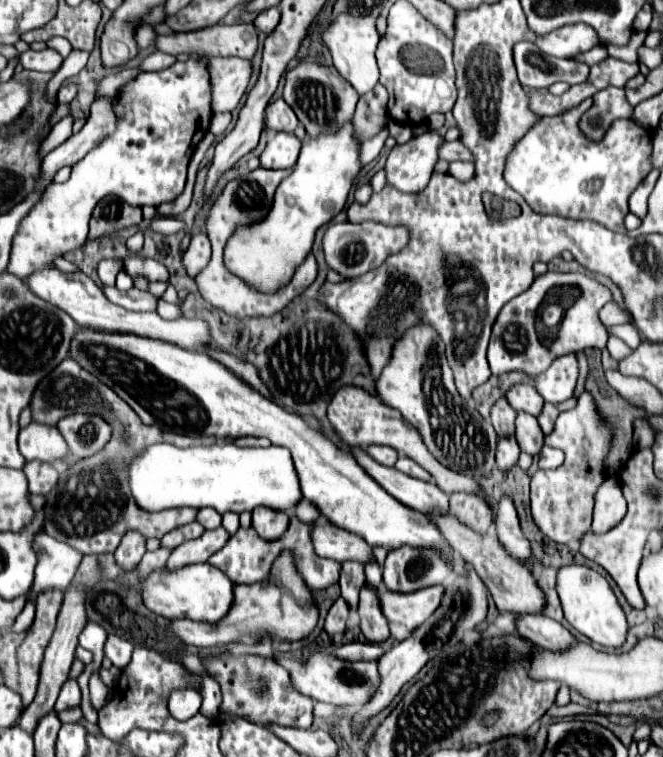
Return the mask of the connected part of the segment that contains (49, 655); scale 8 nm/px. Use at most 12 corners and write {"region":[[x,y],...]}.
{"region":[[70,586],[44,652],[34,702],[18,724],[32,734],[54,708],[86,624],[86,590]]}

